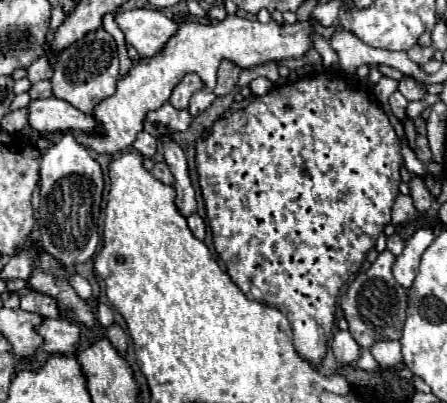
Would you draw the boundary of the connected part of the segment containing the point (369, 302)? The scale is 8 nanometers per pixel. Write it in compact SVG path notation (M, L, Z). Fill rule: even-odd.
M384 250L372 262L366 272L360 272L346 294L342 296L342 310L350 326L350 334L362 348L370 348L376 340L400 340L404 320L406 320L406 290L392 276L394 254Z

